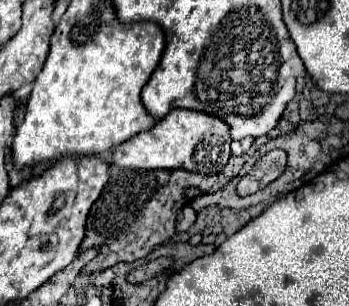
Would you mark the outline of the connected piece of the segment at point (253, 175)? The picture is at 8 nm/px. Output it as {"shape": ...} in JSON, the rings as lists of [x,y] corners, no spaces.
{"shape":[[[271,150],[257,164],[253,170],[243,178],[243,194],[255,194],[257,190],[265,188],[273,180],[277,180],[287,164],[287,154],[283,150]]]}

